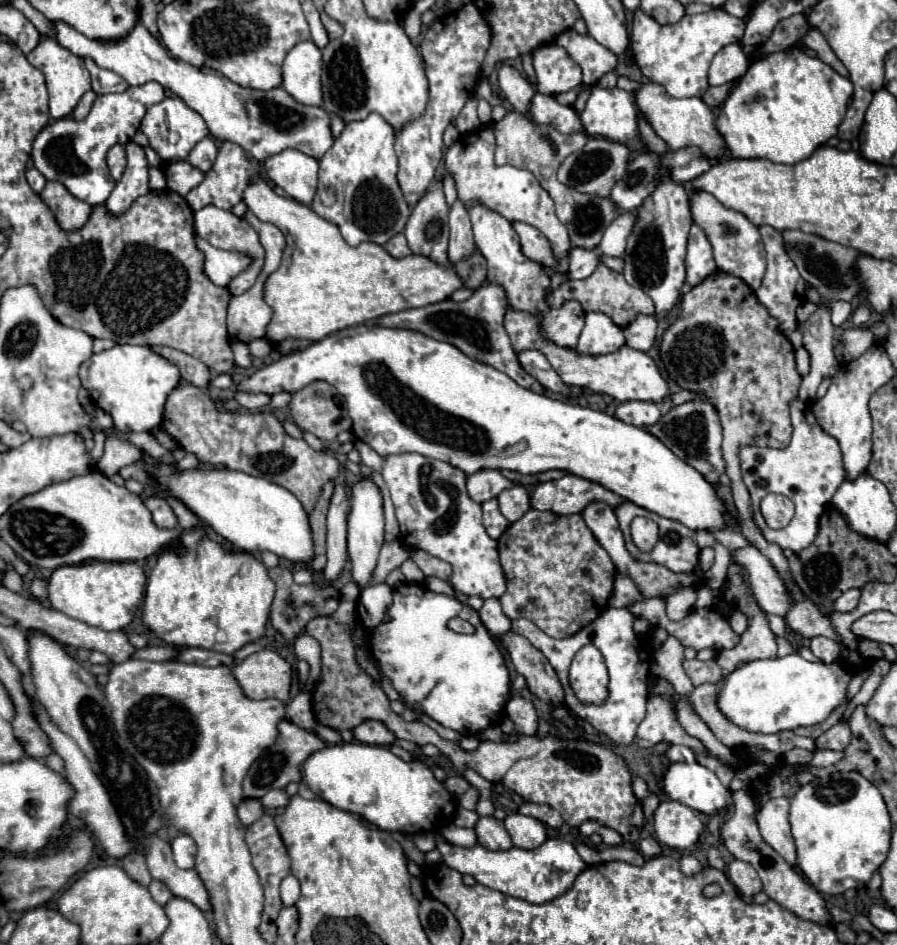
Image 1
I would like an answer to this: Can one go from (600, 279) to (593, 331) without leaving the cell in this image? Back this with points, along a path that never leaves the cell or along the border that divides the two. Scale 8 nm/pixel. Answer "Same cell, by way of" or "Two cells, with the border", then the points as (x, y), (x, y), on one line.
Two cells, with the border (585, 313), (592, 311), (607, 314), (618, 326), (620, 326), (620, 328), (623, 329)

